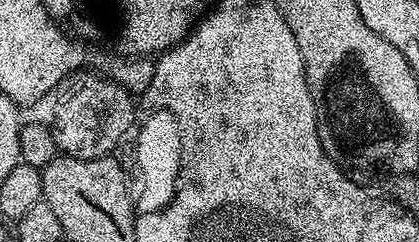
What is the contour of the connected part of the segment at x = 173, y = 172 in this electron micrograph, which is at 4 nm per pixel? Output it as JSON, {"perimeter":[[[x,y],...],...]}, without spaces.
{"perimeter":[[[157,109],[151,111],[150,116],[143,124],[136,136],[136,179],[134,176],[127,179],[130,200],[135,211],[140,214],[154,213],[170,204],[175,194],[175,182],[178,180],[180,166],[180,146],[178,123],[175,116],[168,111]]]}

